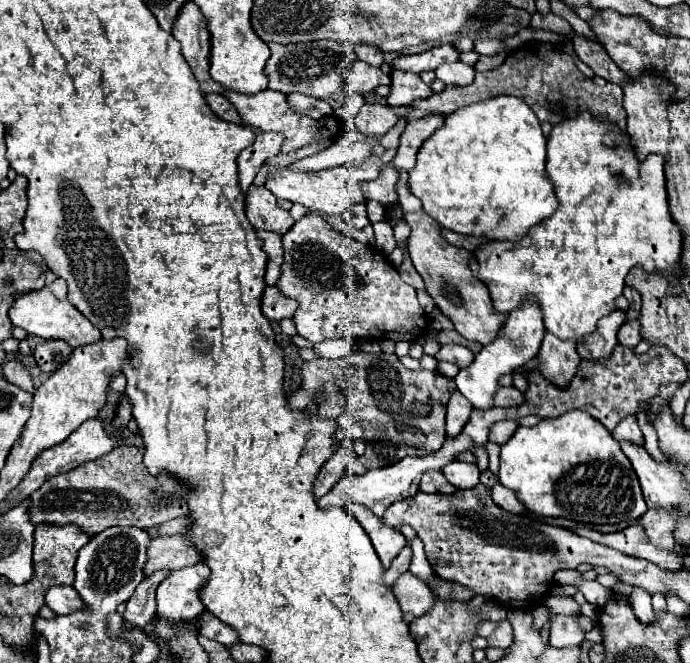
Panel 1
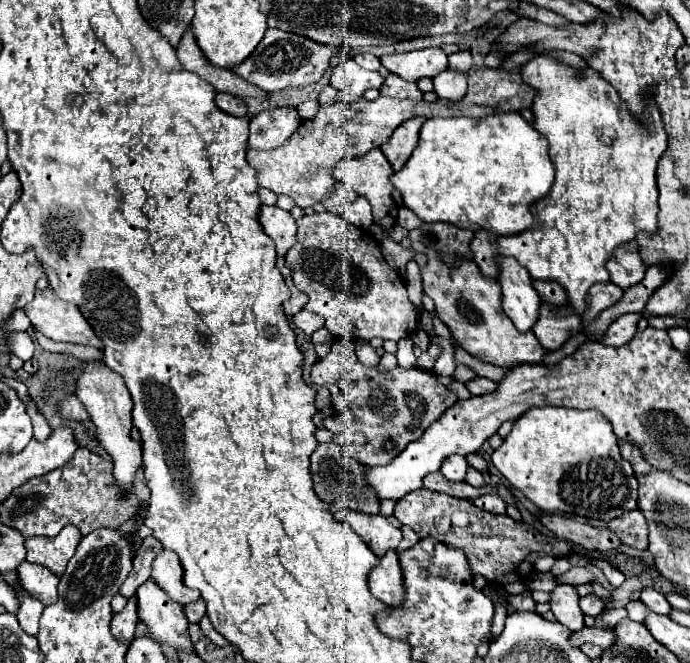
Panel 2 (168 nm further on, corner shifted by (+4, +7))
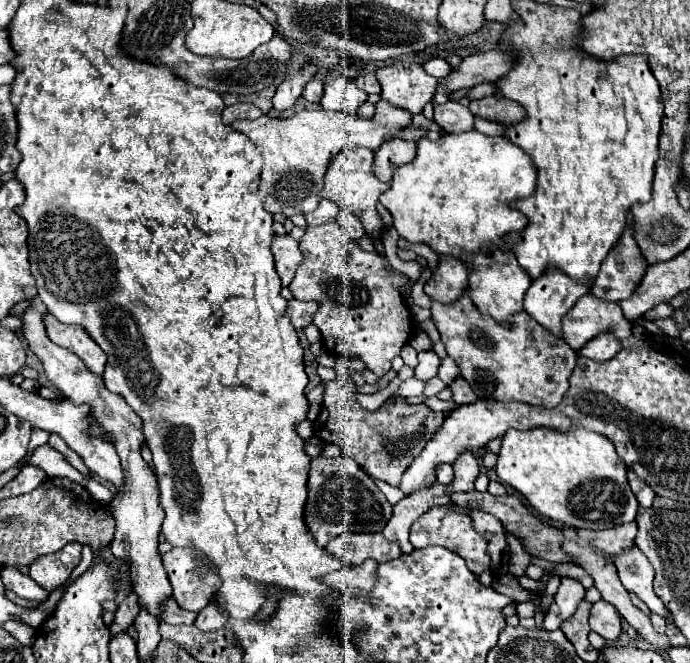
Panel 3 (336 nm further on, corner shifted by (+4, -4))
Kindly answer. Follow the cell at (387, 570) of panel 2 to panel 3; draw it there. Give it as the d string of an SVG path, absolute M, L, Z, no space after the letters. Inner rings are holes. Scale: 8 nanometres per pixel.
M365 560L363 564L345 564L343 568L321 576L319 582L339 590L341 594L345 594L347 590L351 590L353 594L363 594L369 592L371 584L375 584L375 568L375 560Z

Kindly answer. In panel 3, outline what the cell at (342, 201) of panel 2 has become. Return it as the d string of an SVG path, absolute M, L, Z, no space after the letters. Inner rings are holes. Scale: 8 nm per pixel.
M319 200L319 206L311 212L311 214L307 214L305 216L305 220L307 220L307 224L309 226L317 226L317 224L325 224L325 222L329 222L329 220L333 220L337 214L339 214L339 206L337 204L331 204L331 200ZM313 214L313 216L311 216ZM311 220L315 220L315 222L311 222Z

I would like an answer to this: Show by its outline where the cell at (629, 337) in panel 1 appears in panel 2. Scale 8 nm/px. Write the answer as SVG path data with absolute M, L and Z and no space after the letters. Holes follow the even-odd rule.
M627 313L621 315L617 321L613 321L609 325L609 329L605 331L605 337L601 343L605 345L613 345L613 347L621 347L625 343L631 341L631 337L637 331L637 323L639 323L639 315L637 313Z

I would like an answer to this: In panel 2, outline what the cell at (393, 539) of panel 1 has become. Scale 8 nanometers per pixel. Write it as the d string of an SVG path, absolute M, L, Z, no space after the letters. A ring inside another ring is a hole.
M341 509L335 513L335 517L347 523L371 547L377 557L383 557L383 553L395 549L403 539L401 529L393 527L383 515L367 515L361 511Z

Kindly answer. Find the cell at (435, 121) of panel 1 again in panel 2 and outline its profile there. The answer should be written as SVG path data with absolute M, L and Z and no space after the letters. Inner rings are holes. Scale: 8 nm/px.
M413 117L409 121L401 123L395 129L395 133L391 135L391 141L381 147L381 151L385 153L385 157L393 165L393 171L399 171L409 161L409 157L417 145L419 129L423 123L425 123L423 117Z

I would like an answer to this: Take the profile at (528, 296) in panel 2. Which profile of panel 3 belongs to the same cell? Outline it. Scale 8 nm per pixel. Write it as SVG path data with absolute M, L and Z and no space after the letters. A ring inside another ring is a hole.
M477 130L463 134L447 134L437 142L421 138L417 142L417 156L409 164L397 168L391 188L381 194L381 204L391 212L393 226L407 242L423 242L439 256L459 258L467 262L467 294L481 314L489 314L501 324L507 316L523 310L523 296L531 284L527 272L519 266L513 250L503 241L509 232L521 232L527 217L511 208L511 200L529 198L535 192L535 166L531 158L511 144L505 136L485 136Z

